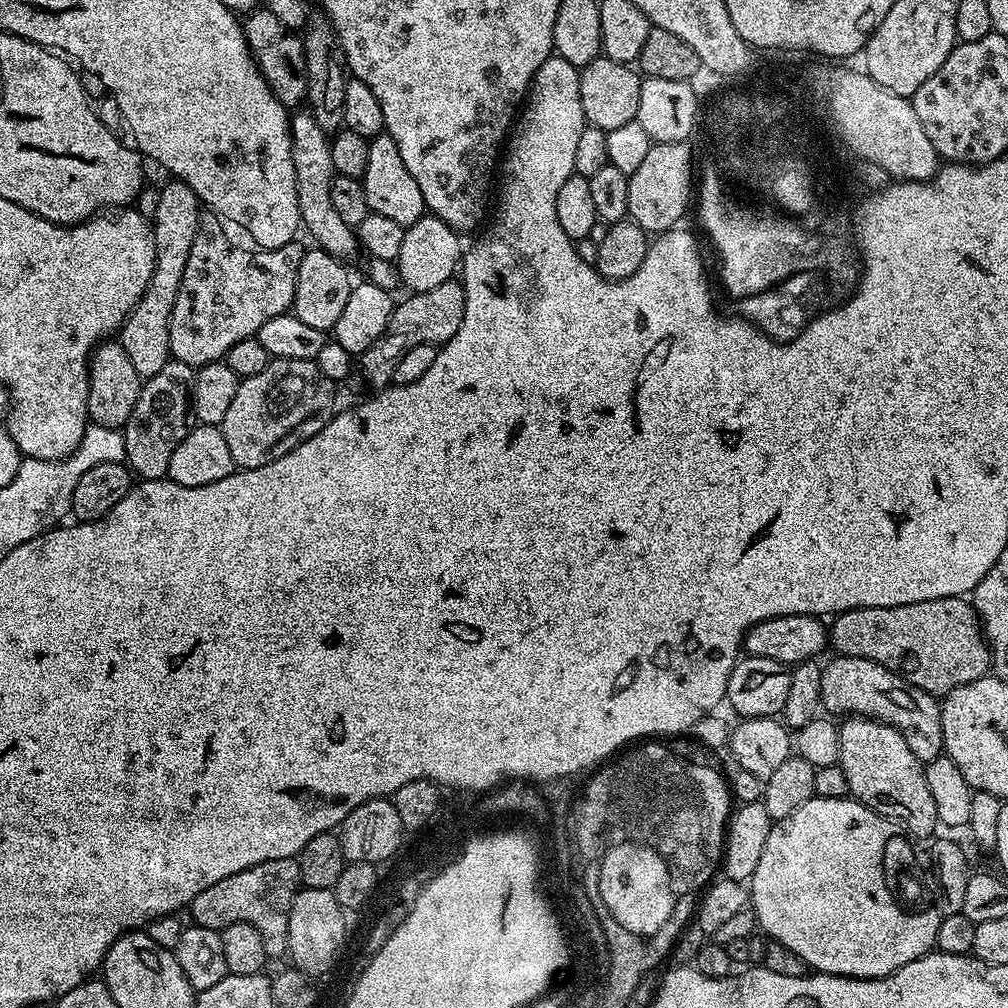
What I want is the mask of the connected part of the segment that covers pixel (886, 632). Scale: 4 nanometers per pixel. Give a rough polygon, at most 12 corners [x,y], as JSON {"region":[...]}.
{"region":[[964,596],[855,608],[839,655],[937,698],[990,672]]}

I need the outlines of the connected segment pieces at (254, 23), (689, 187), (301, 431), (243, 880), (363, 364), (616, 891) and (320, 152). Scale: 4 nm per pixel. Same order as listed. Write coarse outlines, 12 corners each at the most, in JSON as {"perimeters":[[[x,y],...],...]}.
{"perimeters":[[[267,10],[242,27],[266,86],[289,110],[308,99],[303,39]],[[653,143],[628,177],[642,231],[679,225],[694,196],[687,143]],[[269,359],[219,430],[237,469],[266,466],[337,411],[315,360]],[[299,859],[250,866],[190,905],[191,923],[246,922],[269,958],[288,951]],[[453,278],[395,305],[378,342],[359,353],[372,390],[392,384],[414,346],[446,344],[464,313]],[[616,844],[598,864],[618,926],[647,938],[670,918],[672,873],[655,847]],[[311,111],[291,117],[303,231],[345,262],[356,229],[334,210],[330,136]]]}

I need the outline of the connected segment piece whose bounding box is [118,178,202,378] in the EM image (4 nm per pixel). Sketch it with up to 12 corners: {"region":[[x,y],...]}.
{"region":[[175,178],[150,221],[154,274],[118,333],[141,378],[170,359],[170,318],[202,215]]}

